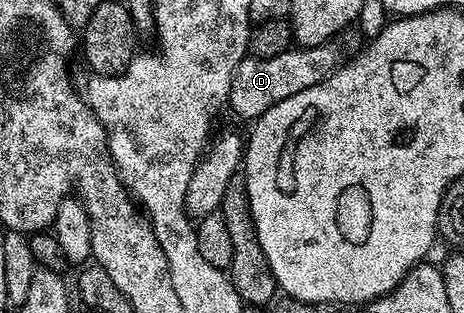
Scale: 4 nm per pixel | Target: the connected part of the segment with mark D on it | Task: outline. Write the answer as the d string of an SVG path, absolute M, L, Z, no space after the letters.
M349 27L324 45L315 45L309 49L293 47L287 49L282 55L274 55L274 59L262 59L261 57L245 56L238 63L236 74L232 80L232 86L228 92L227 104L240 117L255 119L270 111L282 99L290 99L298 95L306 87L314 87L314 83L322 83L335 69L342 68L347 61L352 60L366 44L366 36L357 27Z

